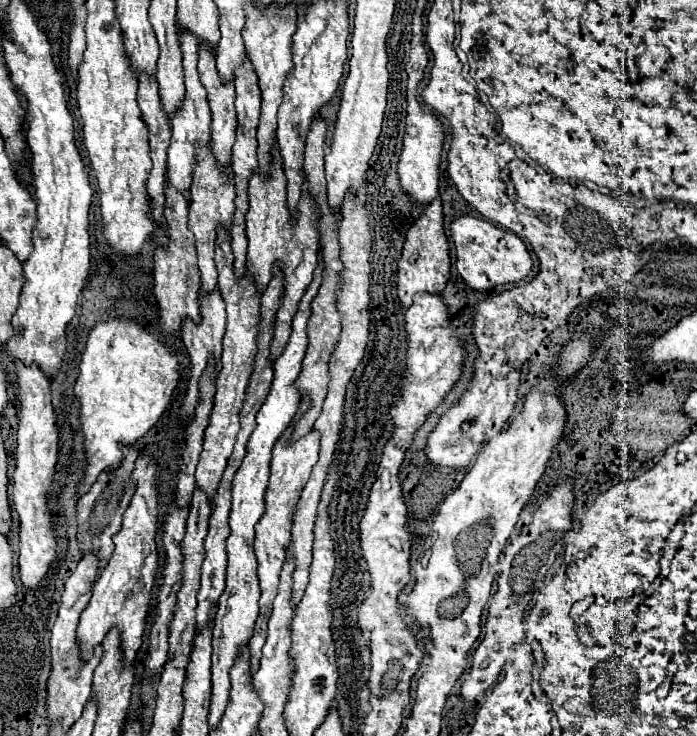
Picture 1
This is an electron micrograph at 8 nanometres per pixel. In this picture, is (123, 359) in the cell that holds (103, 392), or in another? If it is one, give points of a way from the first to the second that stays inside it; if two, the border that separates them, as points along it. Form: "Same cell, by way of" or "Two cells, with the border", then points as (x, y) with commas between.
Same cell, by way of (114, 376)

